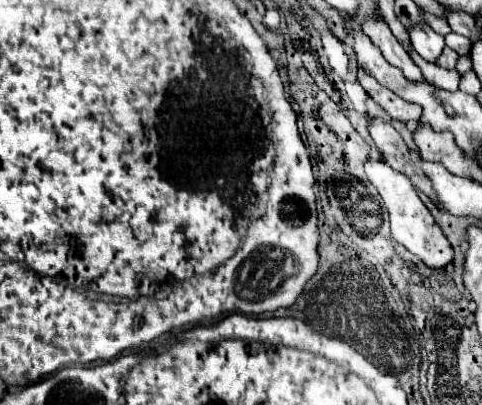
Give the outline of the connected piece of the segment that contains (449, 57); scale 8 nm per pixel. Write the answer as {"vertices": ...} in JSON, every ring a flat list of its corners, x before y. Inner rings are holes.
{"vertices":[[445,47,443,53,441,53,441,59,437,59,437,65,439,65,439,67,445,67,445,69,455,69,457,59,459,59,459,55,457,55,453,49]]}

